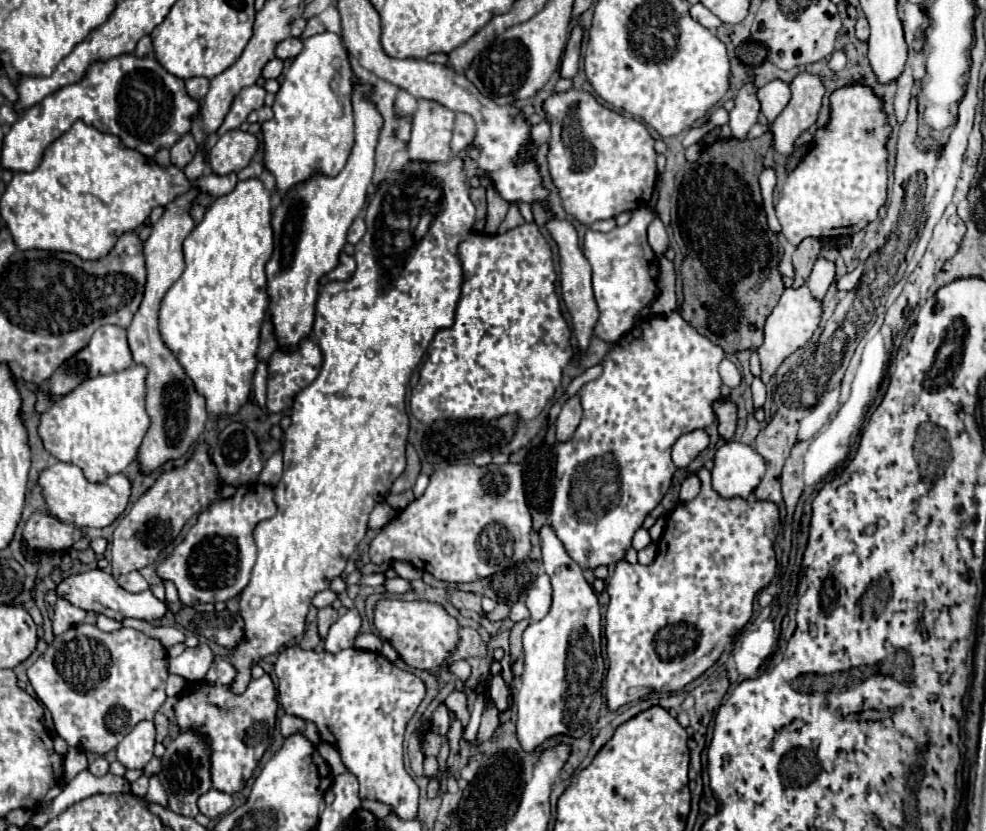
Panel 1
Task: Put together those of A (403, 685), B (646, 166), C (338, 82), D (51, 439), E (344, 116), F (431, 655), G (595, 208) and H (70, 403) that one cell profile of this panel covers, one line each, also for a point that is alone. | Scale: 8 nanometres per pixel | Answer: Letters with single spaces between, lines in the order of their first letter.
A
B G
C E
D H
F

